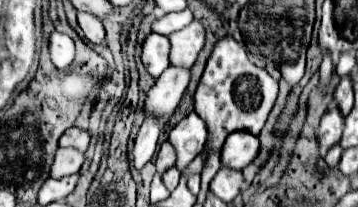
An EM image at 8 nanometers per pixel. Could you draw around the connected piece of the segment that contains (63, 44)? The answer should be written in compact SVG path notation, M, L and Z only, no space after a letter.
M54 32L50 36L50 58L58 70L66 70L74 60L74 42L70 36Z

